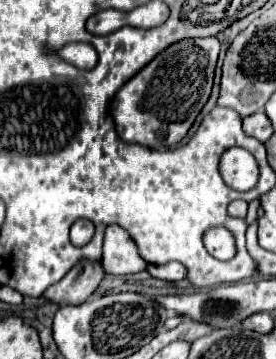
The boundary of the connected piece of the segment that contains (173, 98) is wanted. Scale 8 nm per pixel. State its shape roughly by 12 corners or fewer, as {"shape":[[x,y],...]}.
{"shape":[[185,38],[111,100],[119,138],[177,144],[211,94],[219,40]]}

